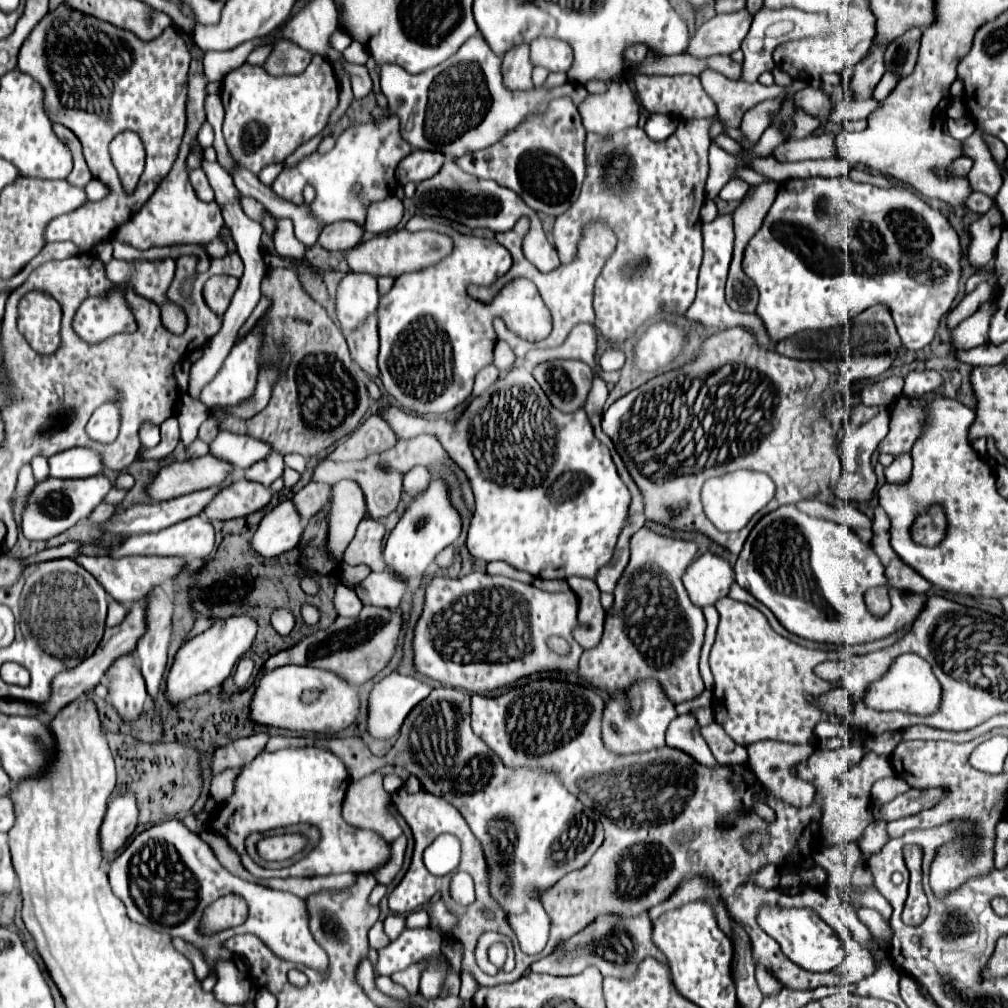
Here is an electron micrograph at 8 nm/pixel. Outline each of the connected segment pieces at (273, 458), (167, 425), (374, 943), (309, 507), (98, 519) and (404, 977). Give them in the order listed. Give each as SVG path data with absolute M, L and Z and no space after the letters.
M271 452L267 458L263 458L261 462L253 464L251 468L247 468L243 474L245 474L247 480L259 482L259 484L263 484L263 486L271 486L273 480L281 478L283 466L285 466L285 464L283 464L283 456Z
M169 418L167 422L161 424L161 442L155 448L139 448L139 454L145 454L143 460L165 458L175 450L177 444L179 444L179 424L177 418Z
M377 921L368 932L369 946L373 949L379 950L390 943L390 940L386 936L383 923Z
M307 484L301 488L291 500L295 508L299 510L299 516L303 520L309 520L315 516L323 506L327 506L327 494L329 494L329 484Z
M99 504L99 506L97 506L91 514L89 514L87 522L89 522L89 524L101 524L101 522L109 520L109 518L113 516L113 512L115 512L115 506L109 506L109 504Z
M409 966L409 970L403 970L403 972L395 972L391 978L405 986L409 994L416 994L419 992L419 974L423 972L423 966Z

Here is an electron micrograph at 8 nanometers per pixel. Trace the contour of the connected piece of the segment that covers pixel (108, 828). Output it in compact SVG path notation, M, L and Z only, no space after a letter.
M125 792L115 800L111 800L101 826L101 836L99 836L101 850L113 854L121 846L125 846L125 842L129 840L129 836L137 826L137 818L139 810L135 796L131 792Z

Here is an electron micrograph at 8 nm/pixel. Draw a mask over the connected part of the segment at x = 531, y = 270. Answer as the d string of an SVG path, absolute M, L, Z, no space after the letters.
M523 218L523 220L517 222L517 226L515 226L513 230L497 234L499 244L503 244L503 246L511 252L511 256L513 256L513 266L509 268L507 274L503 274L503 276L501 276L497 282L493 282L491 286L473 286L473 284L471 284L471 286L467 288L467 292L469 292L471 298L481 300L481 302L489 302L489 300L491 300L509 280L513 280L513 278L525 276L525 278L529 278L529 280L533 280L533 282L537 284L537 288L539 288L539 292L541 292L541 296L543 296L543 302L545 302L545 306L549 308L549 312L551 312L551 316L553 316L553 332L551 332L545 340L541 340L541 342L525 342L525 340L517 338L517 336L505 326L505 322L503 322L501 318L497 318L497 320L493 322L499 340L505 340L505 342L513 348L513 352L517 354L517 358L523 358L523 356L525 356L529 350L533 350L533 348L559 346L559 344L563 344L563 340L569 336L569 332L571 332L573 326L577 326L577 324L581 324L581 322L587 322L587 324L593 324L593 322L595 322L595 314L593 314L593 306L591 306L591 302L593 302L593 284L595 284L595 278L599 276L605 260L607 260L607 258L611 256L611 252L615 250L615 234L613 234L605 224L595 222L595 224L589 224L589 226L585 228L583 240L581 240L581 244L579 244L579 254L577 254L575 262L565 264L565 266L561 264L559 268L551 270L549 274L543 274L543 272L539 272L529 260L525 260L525 256L523 256L521 244L523 244L523 236L527 234L527 230L529 230L529 222Z

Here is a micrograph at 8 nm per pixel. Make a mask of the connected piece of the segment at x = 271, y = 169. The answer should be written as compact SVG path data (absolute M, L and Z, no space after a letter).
M271 164L271 166L267 166L267 168L263 168L261 170L261 176L259 176L259 180L261 182L265 182L267 186L271 186L271 182L277 178L277 174L283 170L283 164Z

